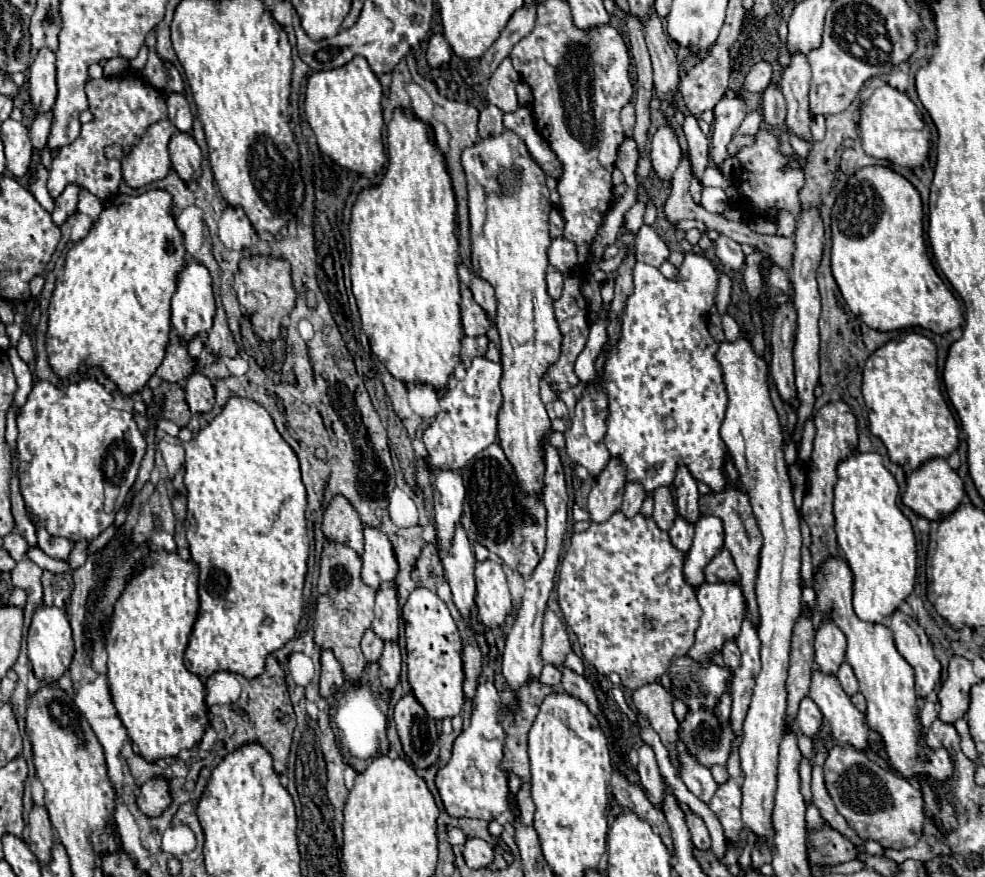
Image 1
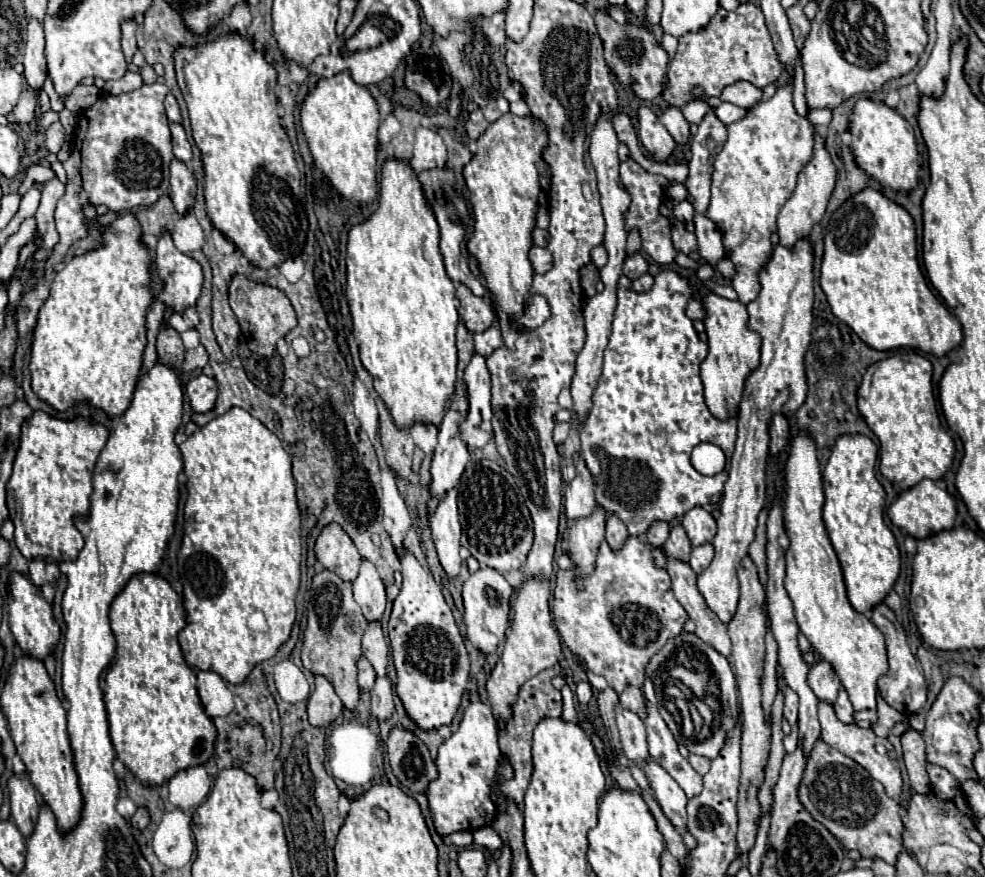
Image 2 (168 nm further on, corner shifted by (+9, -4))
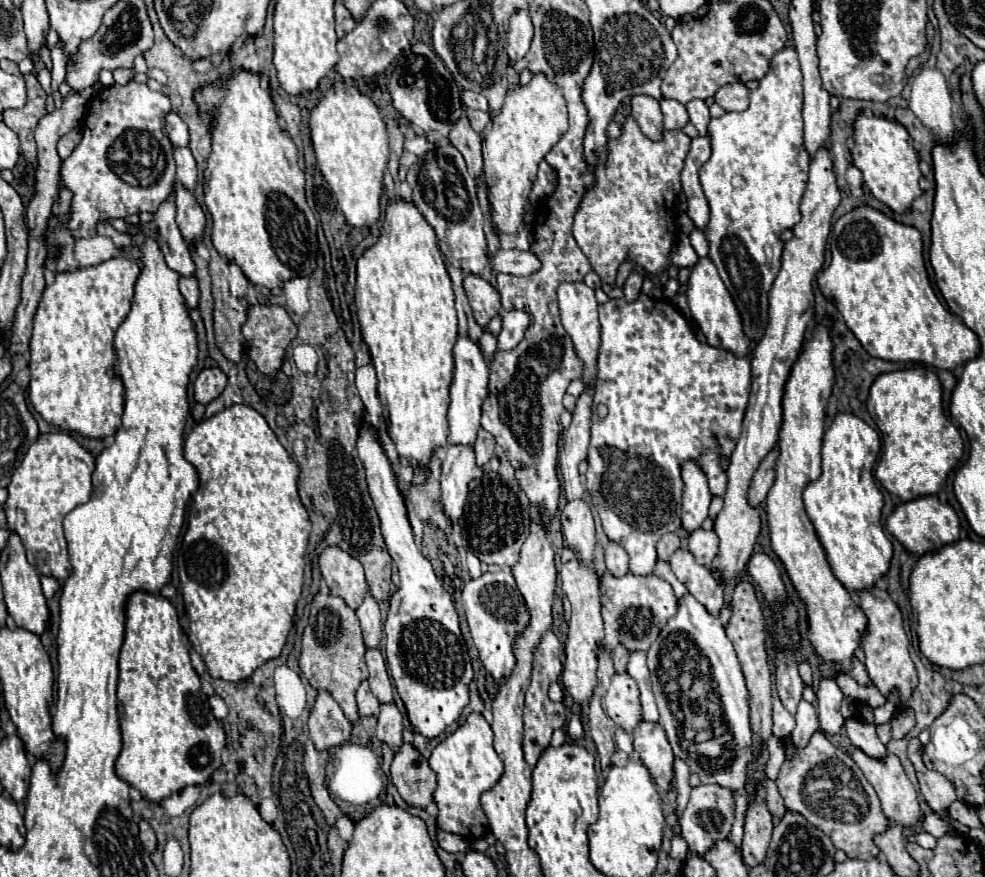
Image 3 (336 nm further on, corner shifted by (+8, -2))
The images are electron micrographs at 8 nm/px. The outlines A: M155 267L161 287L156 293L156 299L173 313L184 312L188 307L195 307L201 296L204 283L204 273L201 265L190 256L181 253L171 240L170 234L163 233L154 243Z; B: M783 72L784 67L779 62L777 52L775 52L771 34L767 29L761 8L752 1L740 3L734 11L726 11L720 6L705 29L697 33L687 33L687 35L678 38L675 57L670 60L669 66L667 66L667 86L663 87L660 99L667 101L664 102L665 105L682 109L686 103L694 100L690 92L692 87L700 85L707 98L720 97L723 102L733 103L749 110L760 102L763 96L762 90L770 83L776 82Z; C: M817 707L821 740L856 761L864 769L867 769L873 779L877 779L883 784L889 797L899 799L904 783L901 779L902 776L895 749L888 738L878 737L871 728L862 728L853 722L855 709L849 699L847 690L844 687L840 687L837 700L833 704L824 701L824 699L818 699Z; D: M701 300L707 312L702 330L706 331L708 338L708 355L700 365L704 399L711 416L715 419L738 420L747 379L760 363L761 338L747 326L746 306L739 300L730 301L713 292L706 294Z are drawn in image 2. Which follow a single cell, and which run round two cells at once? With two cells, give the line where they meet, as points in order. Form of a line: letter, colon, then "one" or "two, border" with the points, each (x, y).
A: one
B: two, border (761, 90), (748, 80), (737, 80), (729, 84), (720, 93), (720, 96)
C: two, border (832, 704), (834, 713), (838, 718), (845, 722), (853, 722)
D: one

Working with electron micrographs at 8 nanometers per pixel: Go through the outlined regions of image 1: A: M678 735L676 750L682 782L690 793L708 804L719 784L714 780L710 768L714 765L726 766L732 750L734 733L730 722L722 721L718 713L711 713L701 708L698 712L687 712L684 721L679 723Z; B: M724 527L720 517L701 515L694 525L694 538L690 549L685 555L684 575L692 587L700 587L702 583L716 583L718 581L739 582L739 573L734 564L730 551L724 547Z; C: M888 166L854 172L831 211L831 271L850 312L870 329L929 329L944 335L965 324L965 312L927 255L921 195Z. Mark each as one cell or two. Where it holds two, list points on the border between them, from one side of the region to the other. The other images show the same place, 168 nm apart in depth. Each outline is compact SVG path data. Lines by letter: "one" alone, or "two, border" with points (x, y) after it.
A: two, border (679, 737), (689, 752), (700, 763), (709, 768)
B: two, border (723, 546), (703, 567), (702, 572), (705, 581)
C: one

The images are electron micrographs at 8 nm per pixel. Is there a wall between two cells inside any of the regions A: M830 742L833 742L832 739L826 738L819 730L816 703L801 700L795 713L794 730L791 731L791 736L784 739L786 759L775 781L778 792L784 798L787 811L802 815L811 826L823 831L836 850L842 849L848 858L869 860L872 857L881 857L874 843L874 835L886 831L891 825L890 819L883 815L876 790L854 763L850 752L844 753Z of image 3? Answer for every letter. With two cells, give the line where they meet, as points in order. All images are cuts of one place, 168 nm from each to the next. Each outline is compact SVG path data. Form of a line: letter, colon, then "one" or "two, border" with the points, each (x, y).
A: two, border (818, 730), (809, 738), (804, 746), (796, 746), (792, 742), (791, 736)

